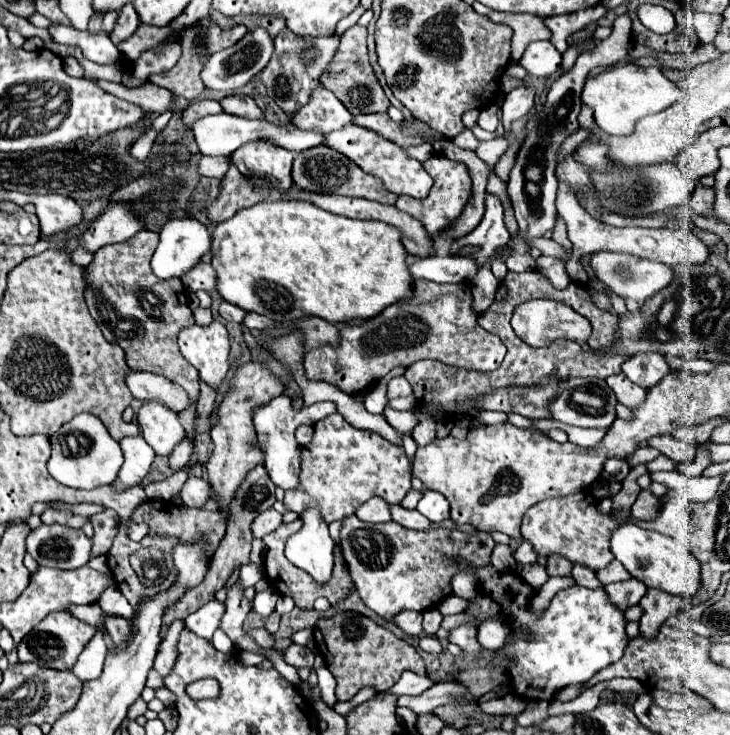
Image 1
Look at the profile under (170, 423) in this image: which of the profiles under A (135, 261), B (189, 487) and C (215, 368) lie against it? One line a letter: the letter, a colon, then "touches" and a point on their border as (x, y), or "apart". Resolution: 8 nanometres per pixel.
A: touches (184, 432)
B: apart
C: apart

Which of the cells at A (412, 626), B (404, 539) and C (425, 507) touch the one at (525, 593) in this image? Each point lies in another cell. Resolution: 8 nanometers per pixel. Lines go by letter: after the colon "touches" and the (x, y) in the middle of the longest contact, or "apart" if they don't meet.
A: apart
B: touches (469, 563)
C: apart

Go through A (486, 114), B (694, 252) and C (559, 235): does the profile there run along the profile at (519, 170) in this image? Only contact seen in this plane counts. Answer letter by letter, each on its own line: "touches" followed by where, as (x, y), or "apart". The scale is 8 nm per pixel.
A: apart
B: touches (555, 200)
C: touches (555, 222)

